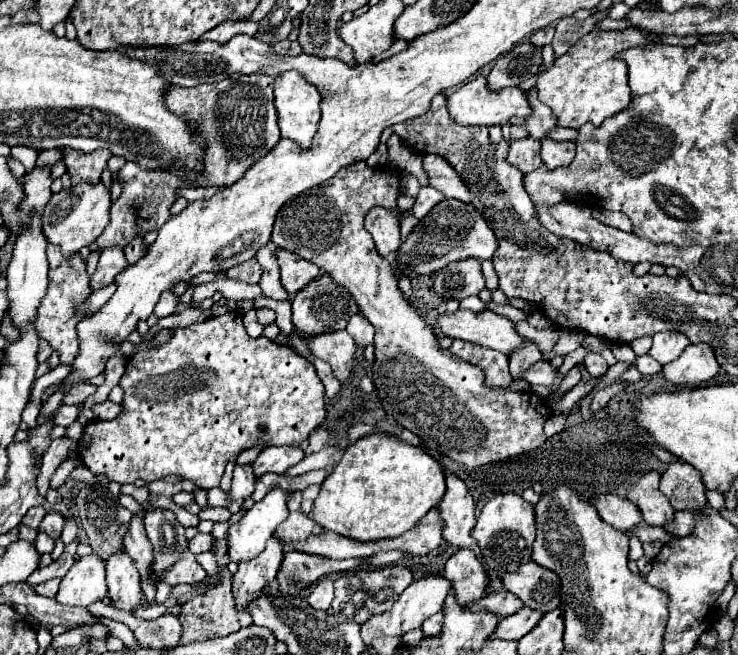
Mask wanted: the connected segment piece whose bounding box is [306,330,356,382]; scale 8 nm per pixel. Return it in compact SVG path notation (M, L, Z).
M346 330L306 338L306 344L316 358L320 358L332 366L332 370L340 382L344 382L350 376L350 370L354 366L356 344L354 344L354 338Z

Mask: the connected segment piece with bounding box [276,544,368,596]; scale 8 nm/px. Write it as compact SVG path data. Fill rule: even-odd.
M284 544L284 560L278 570L280 592L288 596L298 596L304 588L308 588L316 578L322 578L332 572L354 570L364 566L368 558L350 558L350 560L332 560L332 558L318 558L314 554L298 554L292 546Z

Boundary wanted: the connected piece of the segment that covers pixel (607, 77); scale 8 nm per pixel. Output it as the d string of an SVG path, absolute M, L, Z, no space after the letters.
M640 28L626 30L592 30L582 36L564 56L558 56L546 72L540 72L536 88L538 98L548 104L558 118L558 126L580 128L584 122L592 122L600 126L606 118L626 110L632 102L630 86L628 86L628 68L626 62L616 58L618 52L624 52L632 46L648 46L656 42L652 34Z

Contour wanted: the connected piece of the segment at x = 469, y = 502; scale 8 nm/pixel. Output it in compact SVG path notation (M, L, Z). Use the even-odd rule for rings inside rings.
M454 474L446 476L446 494L440 500L438 508L444 520L444 540L450 542L456 548L468 548L474 550L476 558L482 562L482 552L480 546L474 542L470 536L470 530L476 524L476 514L474 514L474 500L466 488L466 484L456 478Z

